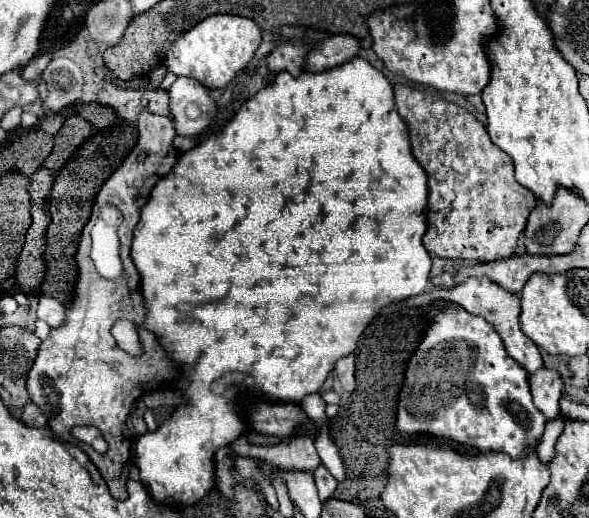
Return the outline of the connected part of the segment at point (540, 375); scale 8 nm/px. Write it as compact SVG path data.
M542 366L540 370L536 370L536 374L530 376L530 390L534 396L534 404L548 420L560 414L558 400L562 396L562 386L564 384L560 372L550 370L546 366Z

